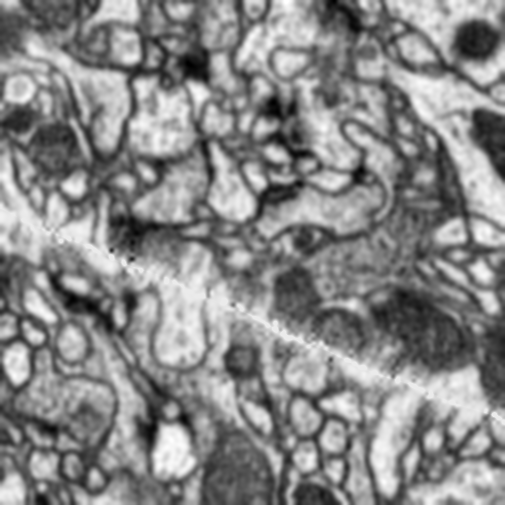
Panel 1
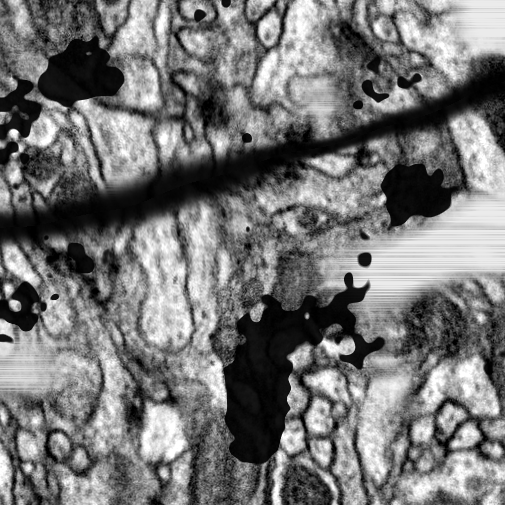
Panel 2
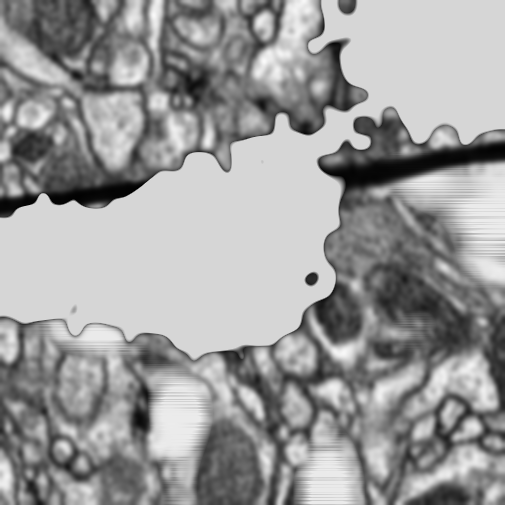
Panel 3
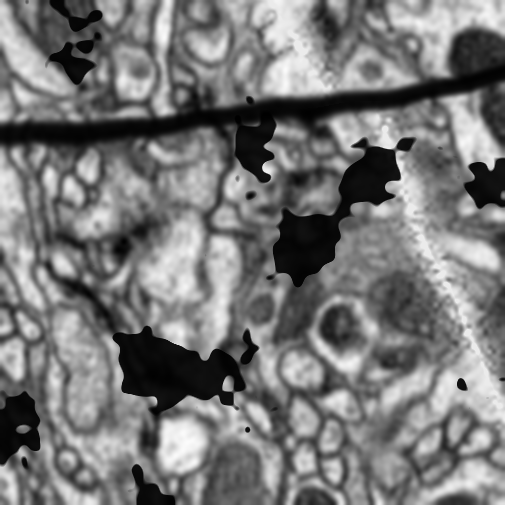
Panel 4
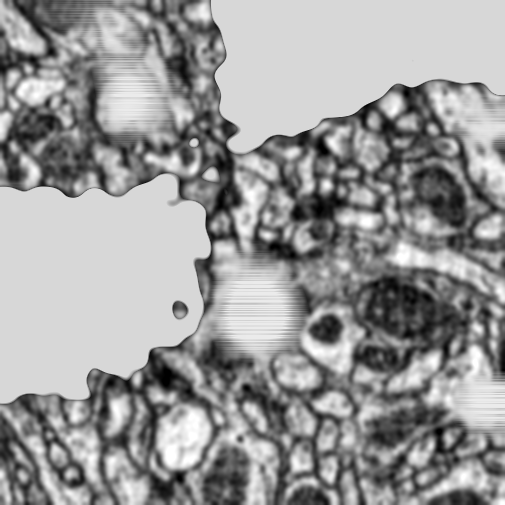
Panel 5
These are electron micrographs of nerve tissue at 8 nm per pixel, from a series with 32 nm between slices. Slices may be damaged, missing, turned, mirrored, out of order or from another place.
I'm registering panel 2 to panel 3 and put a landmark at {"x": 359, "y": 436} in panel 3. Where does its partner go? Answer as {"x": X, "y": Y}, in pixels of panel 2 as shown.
{"x": 355, "y": 429}

